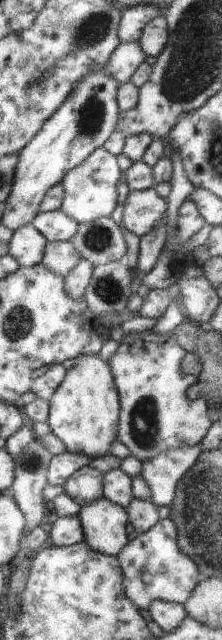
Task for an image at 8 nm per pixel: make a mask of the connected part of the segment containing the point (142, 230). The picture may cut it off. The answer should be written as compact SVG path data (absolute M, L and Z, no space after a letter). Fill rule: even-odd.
M154 188L130 191L124 206L123 224L141 238L162 220L166 210L167 201L160 198Z

